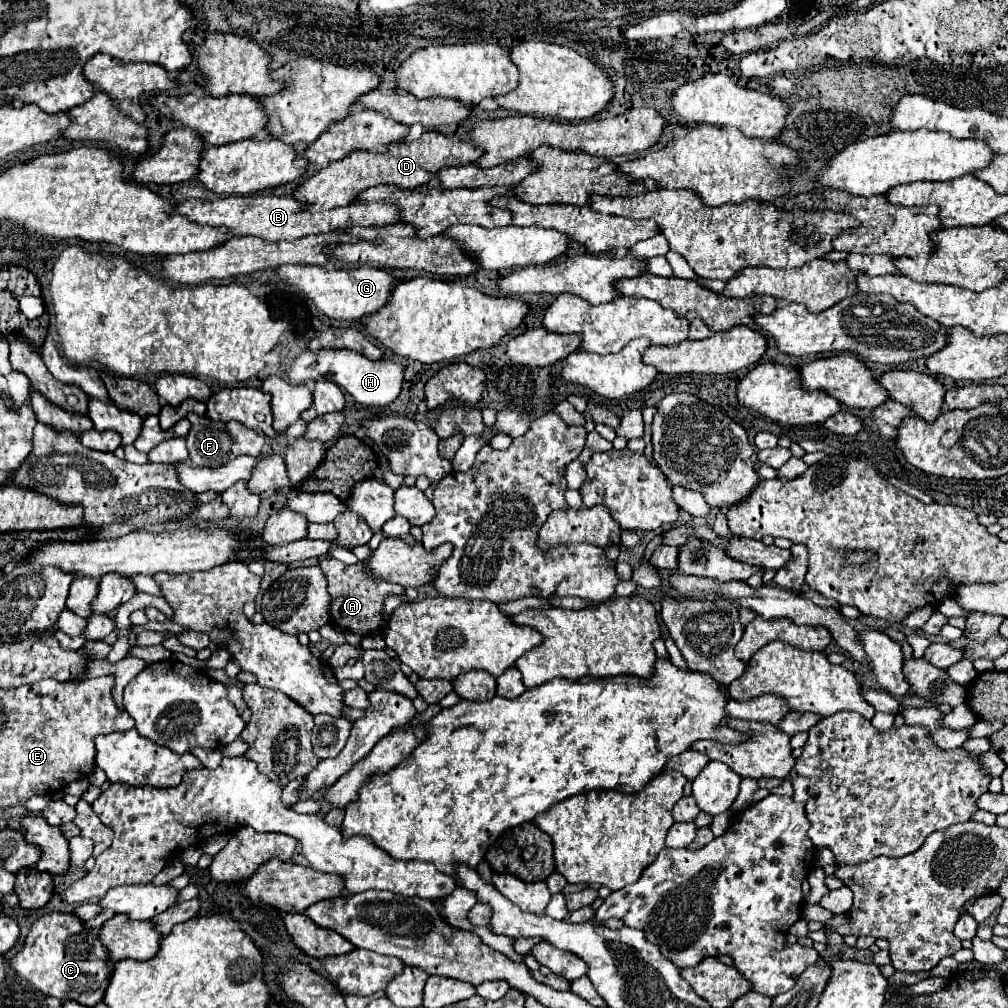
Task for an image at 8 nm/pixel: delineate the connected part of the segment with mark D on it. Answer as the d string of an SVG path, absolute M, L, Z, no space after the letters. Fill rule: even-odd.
M425 131L415 141L399 141L387 145L385 153L375 151L351 151L339 161L331 161L329 167L317 171L313 177L299 183L293 191L293 199L307 205L311 211L325 211L333 207L349 205L359 191L373 185L395 185L399 189L415 189L423 183L429 183L433 175L443 167L469 165L479 159L481 149L469 143L461 143L453 137L445 137L439 131Z

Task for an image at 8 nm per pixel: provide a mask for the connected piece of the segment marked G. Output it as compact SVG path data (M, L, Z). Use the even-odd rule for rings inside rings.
M283 265L283 267L277 267L275 273L287 285L297 287L307 297L311 297L321 313L325 313L329 319L337 319L337 321L361 319L363 315L369 315L375 309L381 309L389 297L391 285L397 283L397 279L393 275L389 275L387 271L369 267L369 265L355 267L355 269L335 269L335 267L327 267L327 265L323 265L323 267Z

